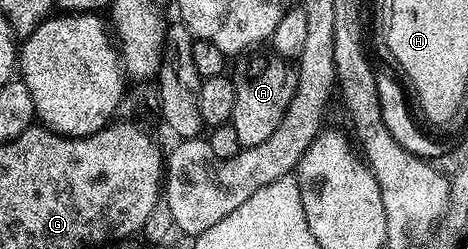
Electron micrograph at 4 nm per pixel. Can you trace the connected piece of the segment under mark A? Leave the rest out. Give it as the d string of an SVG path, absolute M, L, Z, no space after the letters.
M248 52L235 59L236 67L230 70L232 87L234 88L234 112L232 113L231 125L234 132L238 132L238 140L241 147L247 148L262 144L278 128L278 124L284 119L294 95L296 95L296 75L293 63L289 59L281 57L275 52L268 54L256 54L260 52Z

